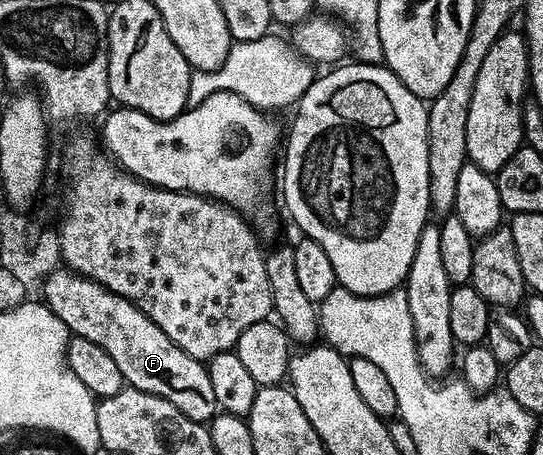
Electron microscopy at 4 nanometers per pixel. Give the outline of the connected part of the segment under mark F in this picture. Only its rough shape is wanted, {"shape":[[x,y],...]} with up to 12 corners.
{"shape":[[64,267],[42,297],[125,384],[207,424],[205,364],[126,298]]}

